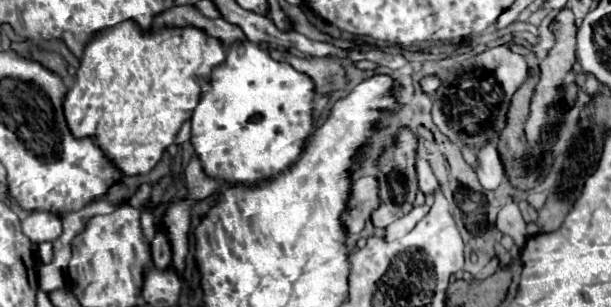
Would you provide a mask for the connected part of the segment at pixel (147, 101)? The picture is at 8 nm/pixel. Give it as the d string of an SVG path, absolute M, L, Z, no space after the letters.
M122 21L120 25L114 25L110 27L108 31L102 31L98 37L94 37L86 49L84 49L84 55L82 55L82 61L80 61L80 69L76 73L76 81L74 85L70 87L66 99L64 99L64 115L66 115L66 121L68 121L68 127L72 131L74 137L84 137L84 135L92 135L96 139L96 143L104 149L104 153L114 161L114 165L118 169L122 169L124 175L138 175L138 173L148 173L162 157L164 149L170 147L182 127L184 121L188 121L192 117L192 111L196 109L198 101L200 101L200 95L202 95L202 89L200 89L200 83L198 79L204 79L204 81L210 81L210 73L212 73L212 67L218 67L226 61L226 55L224 55L224 47L222 47L222 41L218 37L210 37L204 29L198 29L198 27L164 27L160 31L156 29L150 29L150 31L144 31L136 21Z

